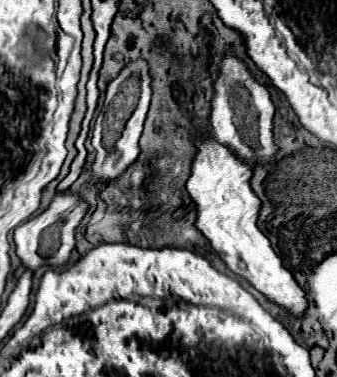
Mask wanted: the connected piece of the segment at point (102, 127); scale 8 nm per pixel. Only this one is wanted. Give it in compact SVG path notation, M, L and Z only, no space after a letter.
M145 58L131 60L125 64L125 68L119 72L119 76L107 86L103 110L99 112L95 126L93 126L93 138L91 144L95 148L95 162L93 162L93 182L99 180L113 180L117 178L137 156L139 156L139 136L143 132L145 114L149 110L151 100L151 74L149 64Z

